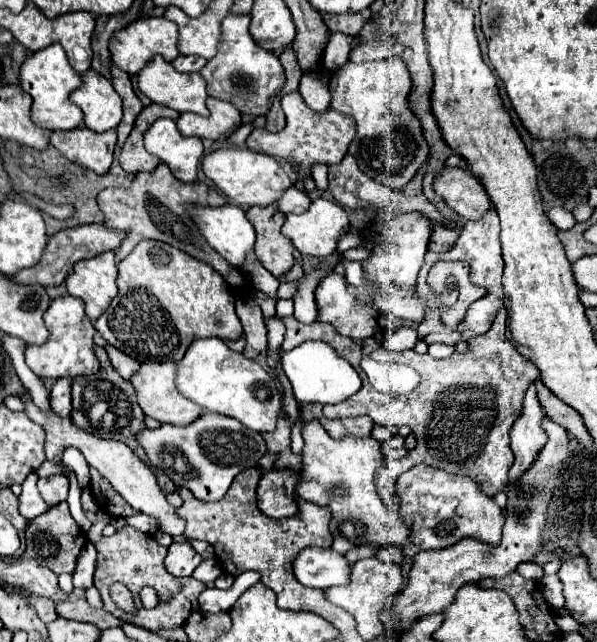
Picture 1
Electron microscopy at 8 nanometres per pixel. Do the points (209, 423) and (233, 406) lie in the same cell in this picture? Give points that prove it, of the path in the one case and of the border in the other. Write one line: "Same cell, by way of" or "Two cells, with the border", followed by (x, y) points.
Two cells, with the border (205, 411), (216, 414), (223, 414), (224, 416), (231, 416), (232, 418), (239, 420), (244, 426), (246, 426), (246, 428), (261, 433)

